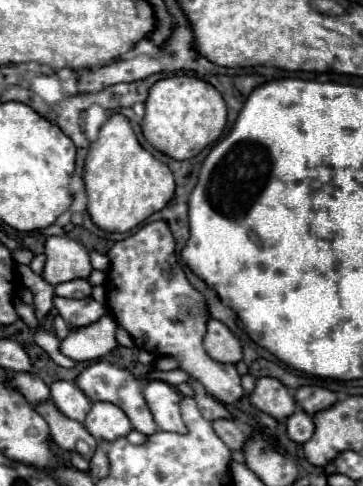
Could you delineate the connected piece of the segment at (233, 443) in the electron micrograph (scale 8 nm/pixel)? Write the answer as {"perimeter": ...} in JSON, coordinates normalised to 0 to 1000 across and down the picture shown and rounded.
{"perimeter":[[[601,862],[584,870],[595,895],[628,916],[634,928],[667,928],[672,912],[678,912],[678,891],[661,883],[656,870],[628,866],[628,862]]]}

